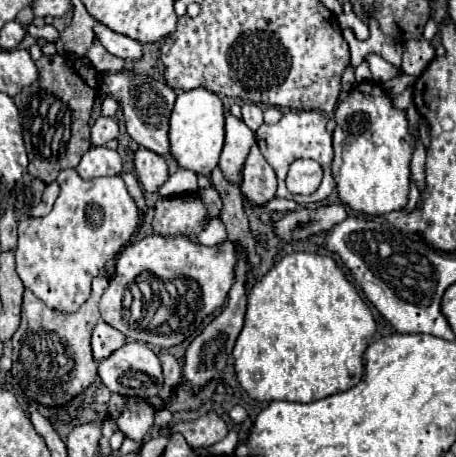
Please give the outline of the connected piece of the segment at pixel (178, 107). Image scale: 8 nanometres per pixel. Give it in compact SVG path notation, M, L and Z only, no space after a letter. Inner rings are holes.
M207 89L181 91L169 117L169 151L183 169L191 169L197 175L209 175L217 163L225 139L225 117L221 99Z

